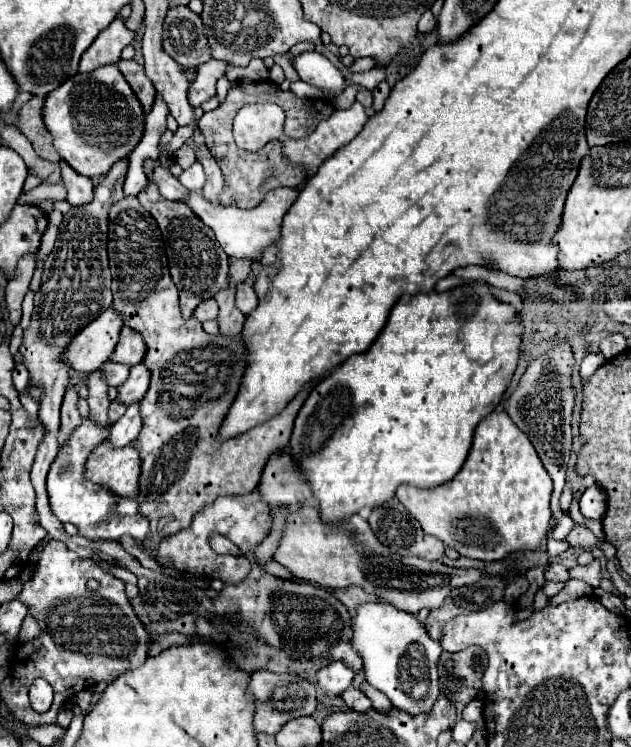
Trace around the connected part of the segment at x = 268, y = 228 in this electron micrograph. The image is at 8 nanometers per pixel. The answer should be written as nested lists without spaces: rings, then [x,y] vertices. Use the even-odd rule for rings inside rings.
[[[276,188],[274,192],[266,194],[266,200],[262,200],[262,204],[258,204],[258,208],[252,210],[240,210],[236,206],[212,206],[202,192],[190,192],[190,196],[186,200],[182,200],[184,204],[188,204],[194,214],[214,230],[216,240],[222,244],[222,248],[226,250],[226,254],[230,258],[238,258],[238,260],[250,260],[250,262],[260,262],[262,252],[276,244],[280,240],[280,224],[284,214],[288,212],[288,208],[292,206],[292,202],[298,198],[298,190],[300,188]]]

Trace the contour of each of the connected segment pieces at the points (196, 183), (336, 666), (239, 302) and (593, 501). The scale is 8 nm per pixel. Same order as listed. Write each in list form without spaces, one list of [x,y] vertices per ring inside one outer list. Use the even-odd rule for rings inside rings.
[[[192,164],[188,170],[184,170],[178,180],[182,182],[182,186],[186,186],[188,190],[202,190],[204,182],[206,182],[206,176],[204,176],[204,168],[202,164]]]
[[[334,662],[334,664],[328,664],[326,668],[318,670],[316,674],[316,686],[328,694],[328,696],[342,696],[342,692],[346,688],[350,688],[350,682],[354,678],[354,672],[342,664],[342,662]]]
[[[242,282],[236,286],[236,306],[248,316],[258,306],[258,294],[250,282]]]
[[[592,484],[590,488],[586,488],[586,492],[582,494],[580,498],[580,512],[586,516],[586,518],[594,518],[594,520],[600,520],[606,512],[606,500],[604,500],[604,492],[600,486]]]

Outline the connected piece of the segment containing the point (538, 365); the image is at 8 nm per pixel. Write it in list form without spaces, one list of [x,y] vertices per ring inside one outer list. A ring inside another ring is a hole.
[[[556,346],[548,350],[546,356],[540,356],[530,362],[528,370],[524,372],[516,392],[506,402],[506,412],[514,420],[514,424],[528,434],[530,442],[534,444],[538,456],[542,458],[544,468],[548,470],[550,478],[554,480],[554,494],[552,494],[552,514],[557,519],[557,528],[552,531],[555,540],[564,540],[573,529],[575,523],[568,515],[560,510],[560,494],[564,490],[564,474],[566,464],[570,458],[572,446],[572,408],[574,408],[574,388],[570,384],[570,366],[574,358],[570,346]]]

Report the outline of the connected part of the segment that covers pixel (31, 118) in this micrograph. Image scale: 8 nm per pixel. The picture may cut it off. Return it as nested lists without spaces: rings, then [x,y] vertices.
[[[34,96],[30,102],[26,102],[20,108],[20,118],[18,118],[18,126],[22,130],[22,134],[32,142],[34,150],[52,162],[58,162],[60,156],[52,144],[52,136],[46,130],[44,118],[42,118],[42,110],[44,110],[44,96]]]

